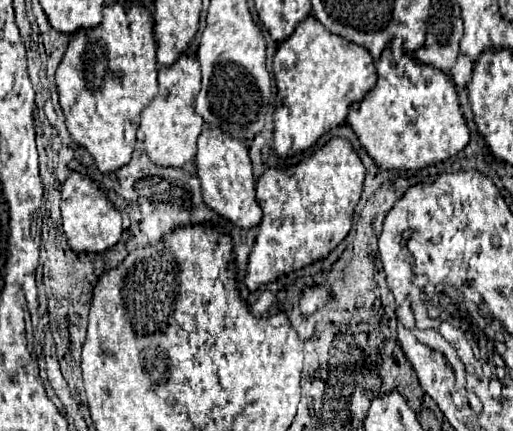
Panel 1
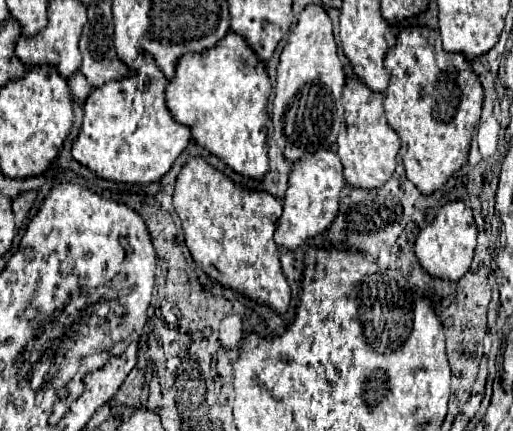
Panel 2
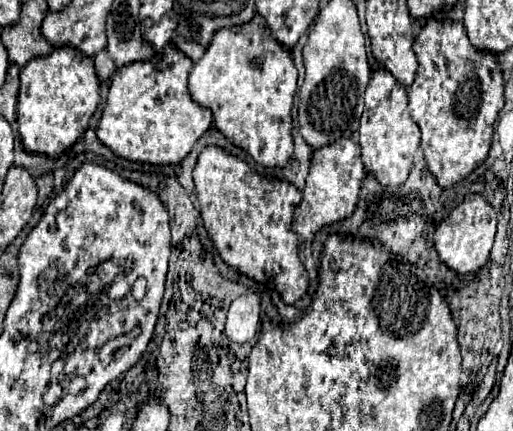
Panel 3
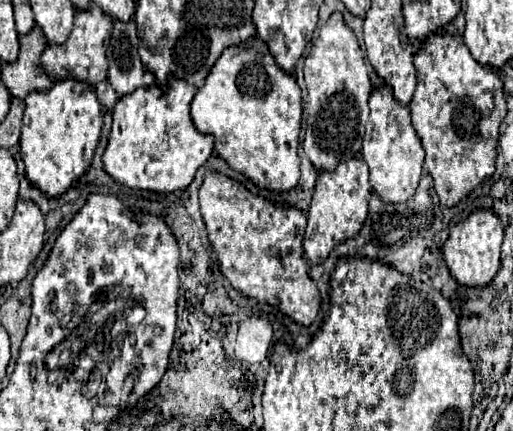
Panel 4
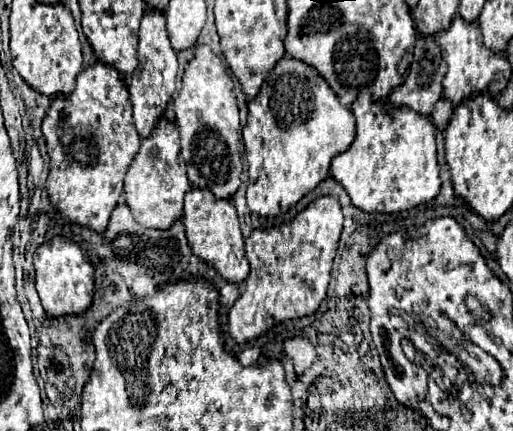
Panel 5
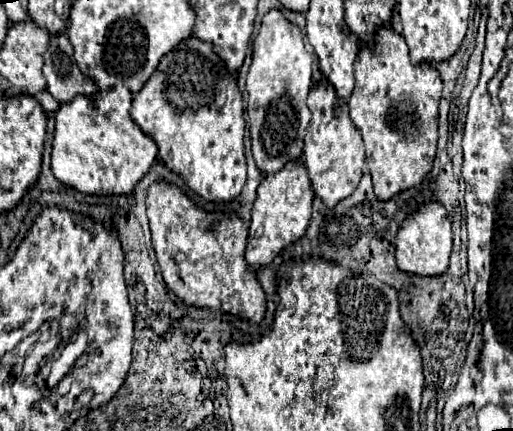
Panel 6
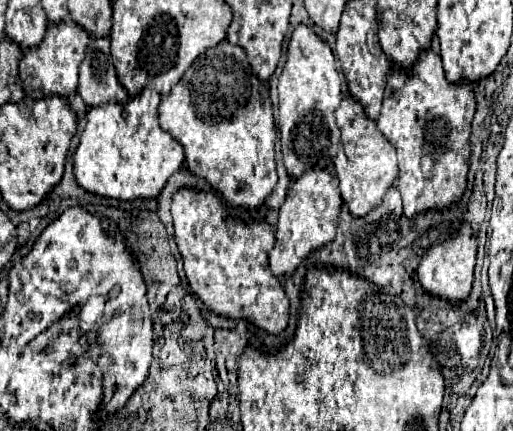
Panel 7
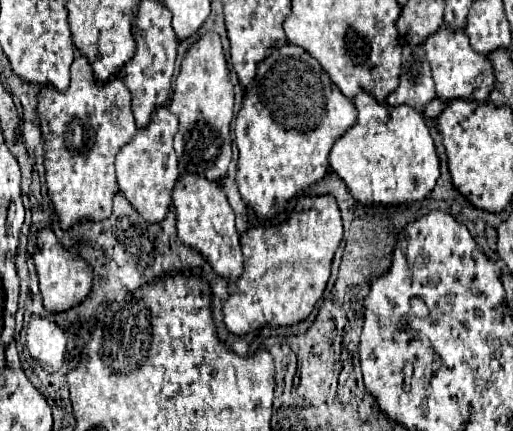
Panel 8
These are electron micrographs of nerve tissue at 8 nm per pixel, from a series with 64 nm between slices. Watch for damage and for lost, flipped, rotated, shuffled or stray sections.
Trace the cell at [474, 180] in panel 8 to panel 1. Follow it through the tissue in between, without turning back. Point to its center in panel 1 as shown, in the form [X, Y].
[507, 98]

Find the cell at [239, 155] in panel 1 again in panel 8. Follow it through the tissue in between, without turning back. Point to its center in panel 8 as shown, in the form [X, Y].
[205, 222]

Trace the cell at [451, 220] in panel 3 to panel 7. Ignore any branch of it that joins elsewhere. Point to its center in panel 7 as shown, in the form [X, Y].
[446, 270]

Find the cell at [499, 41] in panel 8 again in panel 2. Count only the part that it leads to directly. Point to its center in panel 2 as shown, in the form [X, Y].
[27, 2]

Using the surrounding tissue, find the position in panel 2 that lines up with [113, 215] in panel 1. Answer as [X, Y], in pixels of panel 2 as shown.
[424, 235]

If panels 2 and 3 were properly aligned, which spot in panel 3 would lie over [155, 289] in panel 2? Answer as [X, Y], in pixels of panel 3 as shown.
[172, 268]

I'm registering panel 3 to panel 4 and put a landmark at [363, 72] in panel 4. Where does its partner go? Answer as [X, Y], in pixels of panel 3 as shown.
[362, 57]

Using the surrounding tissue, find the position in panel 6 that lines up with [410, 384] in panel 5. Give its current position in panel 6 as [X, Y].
[96, 375]

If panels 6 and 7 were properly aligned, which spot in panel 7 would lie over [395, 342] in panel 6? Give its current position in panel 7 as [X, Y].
[416, 357]

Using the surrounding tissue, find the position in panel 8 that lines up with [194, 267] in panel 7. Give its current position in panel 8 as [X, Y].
[318, 267]

